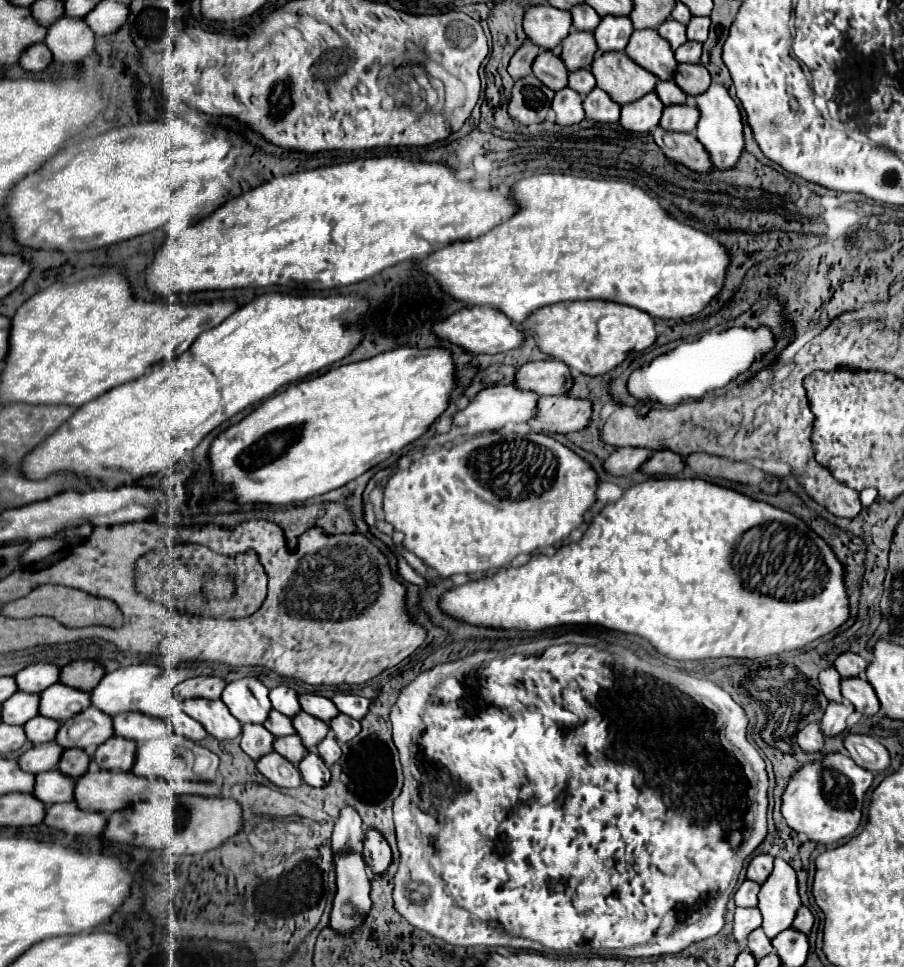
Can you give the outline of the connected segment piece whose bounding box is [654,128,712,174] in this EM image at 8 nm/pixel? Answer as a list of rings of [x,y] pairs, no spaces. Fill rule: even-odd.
[[[658,128],[654,132],[654,140],[670,160],[674,160],[678,164],[684,164],[686,168],[690,168],[694,172],[700,172],[700,174],[712,172],[712,162],[710,162],[708,152],[702,148],[702,144],[692,134],[668,132],[668,130]],[[666,140],[672,140],[674,146],[668,146]]]

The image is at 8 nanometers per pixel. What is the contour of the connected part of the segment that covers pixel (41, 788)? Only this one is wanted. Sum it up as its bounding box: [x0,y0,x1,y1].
[32,770,74,806]

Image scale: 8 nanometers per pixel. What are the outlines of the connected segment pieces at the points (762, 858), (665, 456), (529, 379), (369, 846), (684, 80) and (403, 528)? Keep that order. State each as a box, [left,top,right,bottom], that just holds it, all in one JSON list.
[[746,854,774,884],[638,450,684,476],[516,360,568,396],[362,830,392,874],[674,64,710,96],[382,432,596,578]]

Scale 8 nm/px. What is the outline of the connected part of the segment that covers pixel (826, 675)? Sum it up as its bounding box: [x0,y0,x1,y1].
[818,668,844,702]

